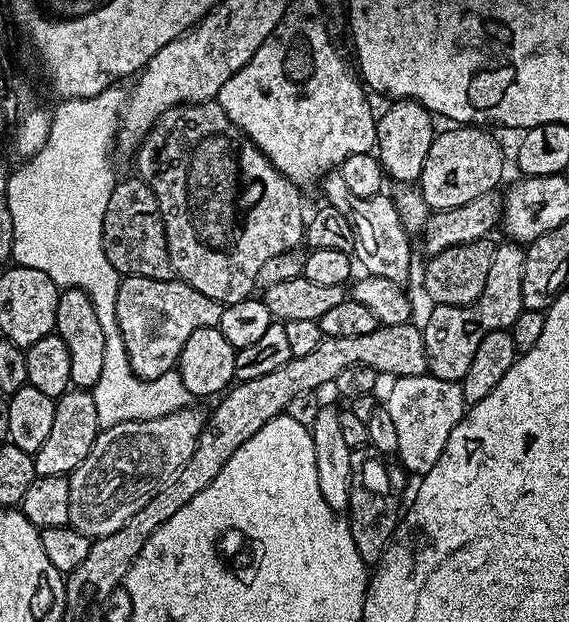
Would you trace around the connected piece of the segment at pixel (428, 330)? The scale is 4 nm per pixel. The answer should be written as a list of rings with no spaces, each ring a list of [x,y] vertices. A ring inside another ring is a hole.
[[[509,241],[504,244],[498,244],[495,248],[485,289],[477,301],[467,306],[434,304],[430,308],[421,330],[425,341],[428,372],[431,375],[440,377],[441,380],[462,382],[482,338],[489,332],[508,330],[524,311],[521,282],[526,250],[520,244]]]

